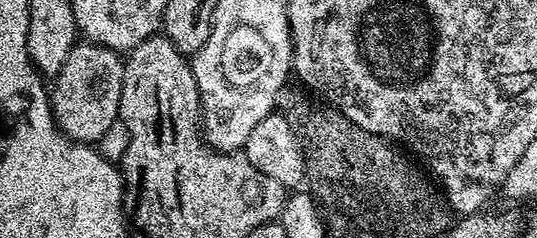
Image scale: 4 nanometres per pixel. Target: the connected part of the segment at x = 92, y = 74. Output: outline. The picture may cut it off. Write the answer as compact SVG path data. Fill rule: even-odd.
M77 42L70 50L70 58L54 78L50 99L52 116L61 132L78 144L95 145L102 134L118 119L122 98L124 60L121 53L101 44Z

